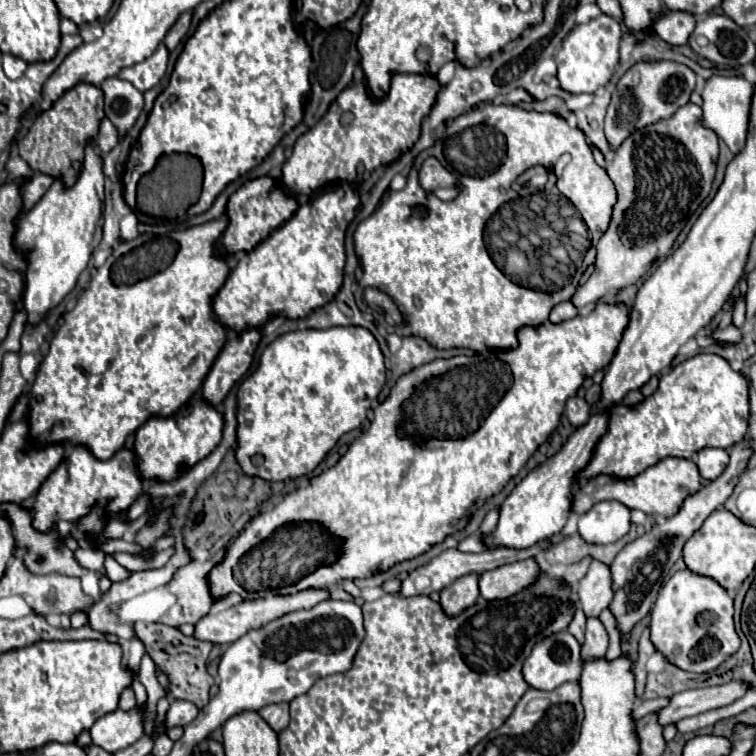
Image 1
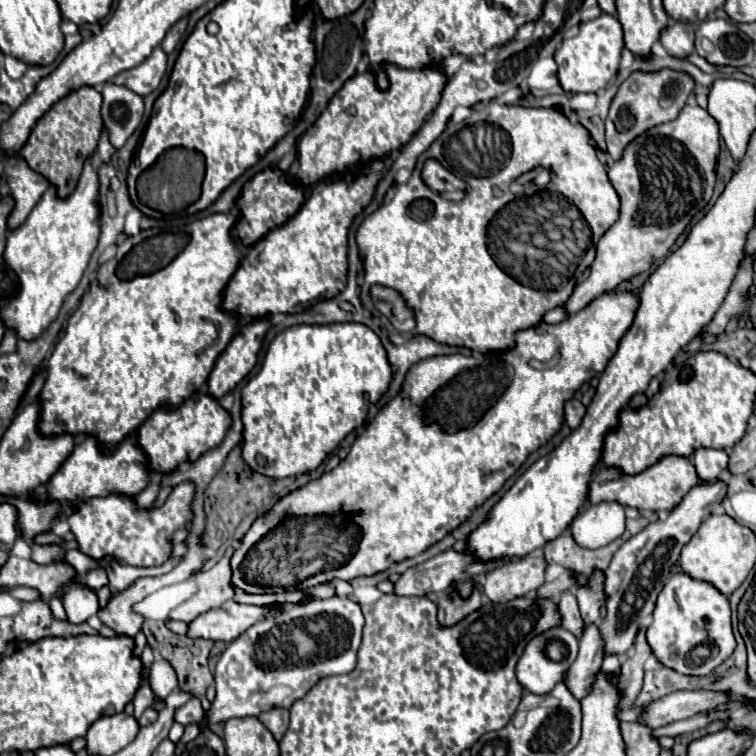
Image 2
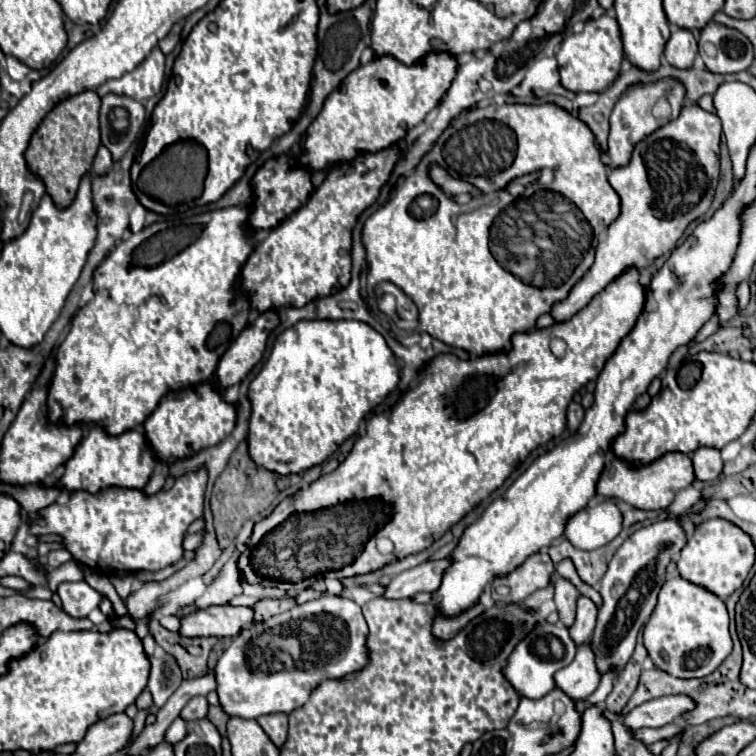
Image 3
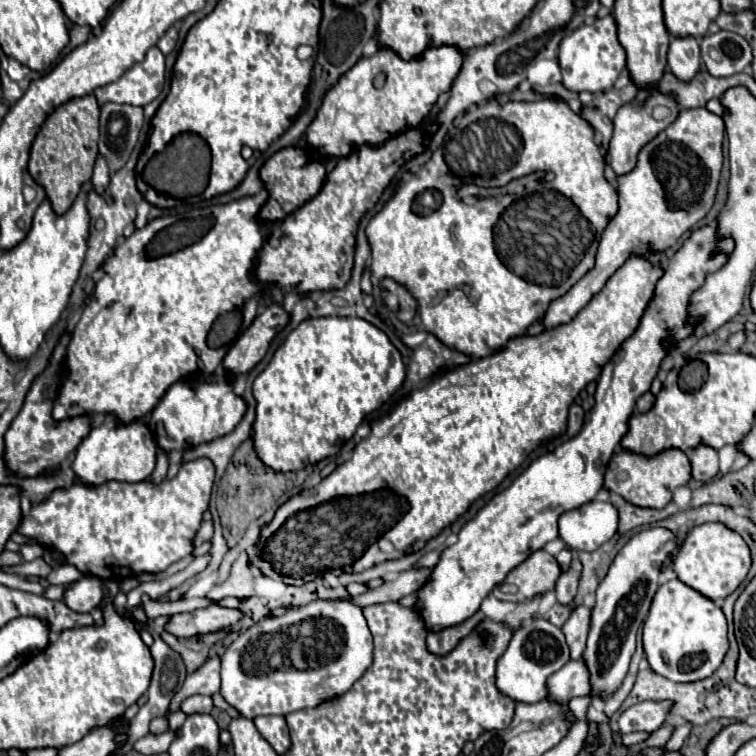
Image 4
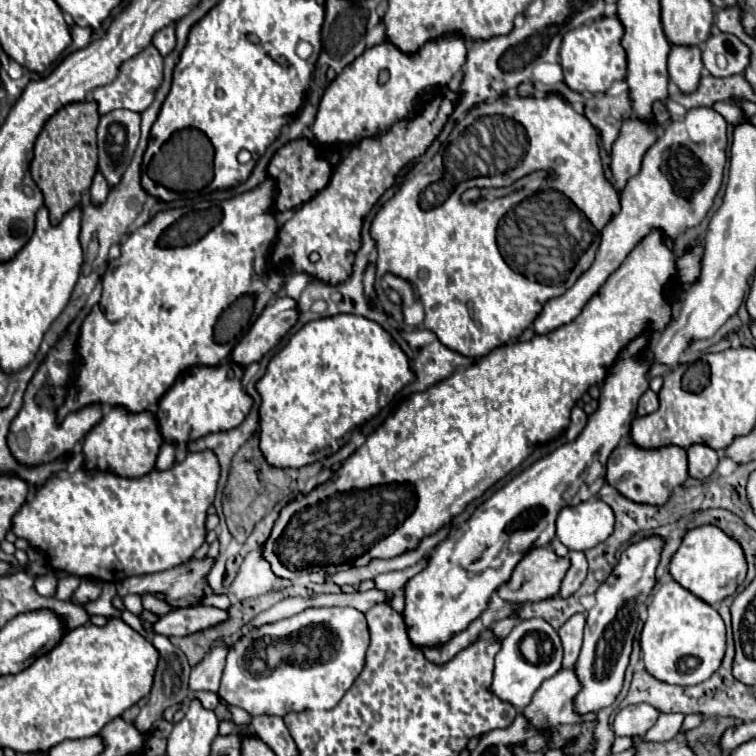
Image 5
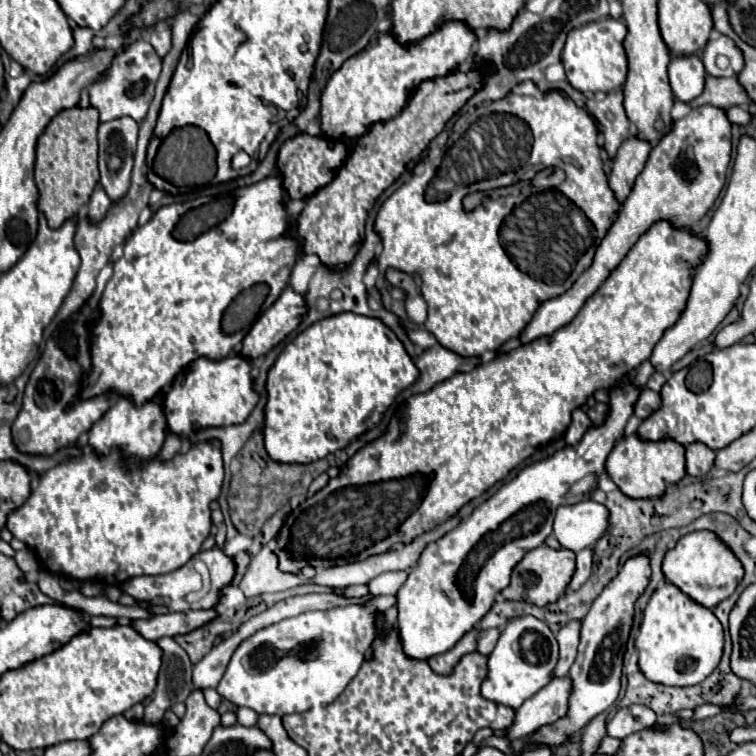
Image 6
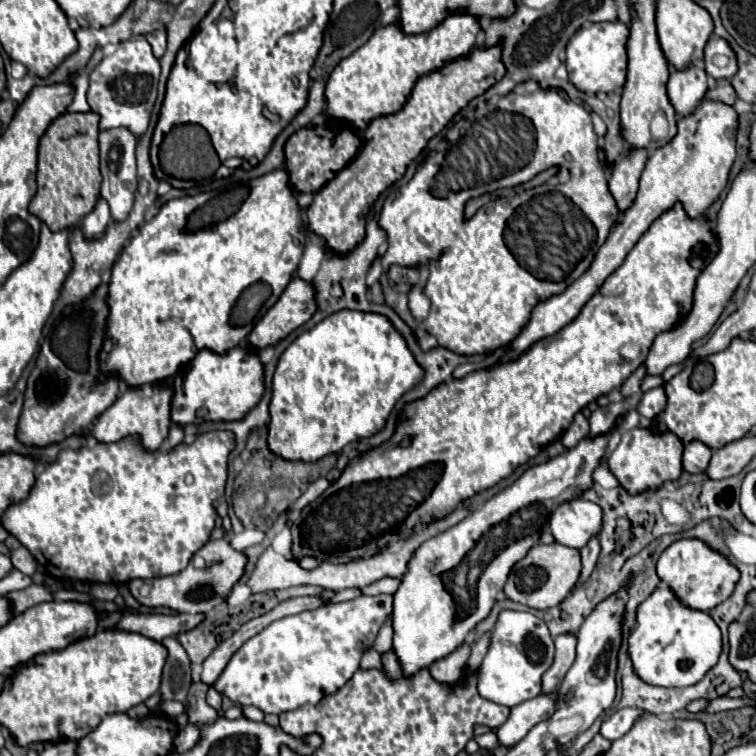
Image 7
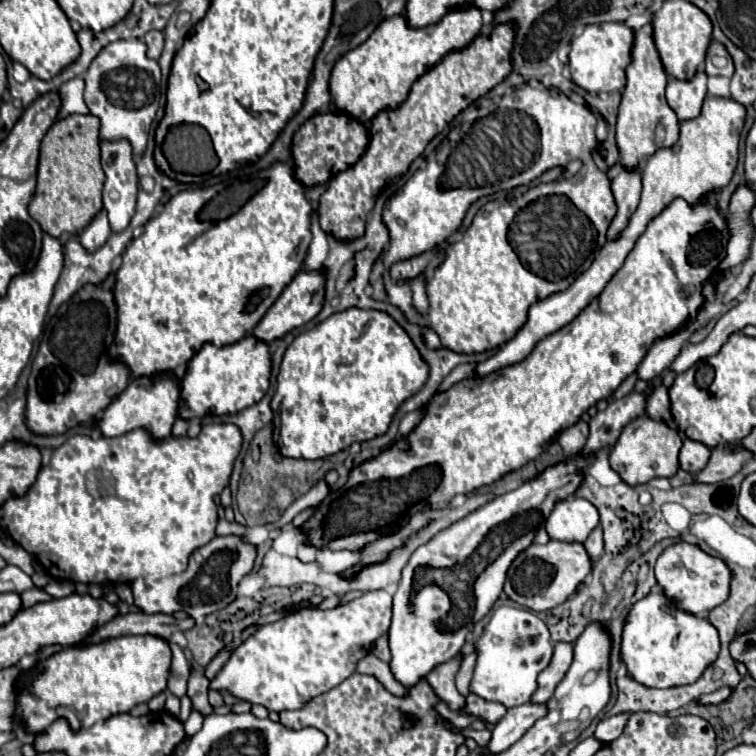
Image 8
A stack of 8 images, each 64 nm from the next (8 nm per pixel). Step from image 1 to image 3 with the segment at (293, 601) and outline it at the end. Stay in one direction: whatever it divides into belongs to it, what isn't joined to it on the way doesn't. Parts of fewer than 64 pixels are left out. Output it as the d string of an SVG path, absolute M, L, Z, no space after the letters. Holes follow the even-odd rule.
M210 606L180 620L182 636L216 636L234 638L238 630L254 624L254 610L246 606Z

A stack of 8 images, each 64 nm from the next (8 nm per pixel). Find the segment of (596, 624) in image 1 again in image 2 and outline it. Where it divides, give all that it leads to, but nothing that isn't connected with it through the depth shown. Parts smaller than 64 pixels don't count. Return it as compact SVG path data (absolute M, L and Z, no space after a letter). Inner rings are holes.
M592 624L588 626L588 630L584 630L584 636L580 638L580 654L566 674L566 686L578 700L582 700L588 694L592 678L600 670L602 660L604 660L604 638L598 626Z

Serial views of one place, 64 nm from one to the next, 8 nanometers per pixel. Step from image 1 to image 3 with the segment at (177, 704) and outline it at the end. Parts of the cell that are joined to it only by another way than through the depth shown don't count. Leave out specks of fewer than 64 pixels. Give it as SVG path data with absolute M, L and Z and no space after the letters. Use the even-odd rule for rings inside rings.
M196 696L196 698L192 698L192 700L184 706L184 710L180 712L180 718L182 718L184 722L192 722L192 720L204 718L206 712L208 712L208 700L206 700L204 696Z

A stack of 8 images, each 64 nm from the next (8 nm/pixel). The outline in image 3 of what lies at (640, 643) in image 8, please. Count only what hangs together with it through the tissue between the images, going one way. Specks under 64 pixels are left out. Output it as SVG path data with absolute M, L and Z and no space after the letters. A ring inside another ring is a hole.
M676 576L658 594L658 604L644 628L644 646L656 668L678 678L702 678L712 674L732 652L728 624L726 604L716 594Z

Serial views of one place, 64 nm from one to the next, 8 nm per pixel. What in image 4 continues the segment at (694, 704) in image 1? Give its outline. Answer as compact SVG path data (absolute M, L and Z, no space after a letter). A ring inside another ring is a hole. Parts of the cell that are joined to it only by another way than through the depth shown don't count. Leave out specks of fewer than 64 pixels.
M640 702L632 708L628 708L620 720L618 720L618 728L622 734L628 732L654 732L658 730L666 720L668 720L668 706L672 706L672 702Z

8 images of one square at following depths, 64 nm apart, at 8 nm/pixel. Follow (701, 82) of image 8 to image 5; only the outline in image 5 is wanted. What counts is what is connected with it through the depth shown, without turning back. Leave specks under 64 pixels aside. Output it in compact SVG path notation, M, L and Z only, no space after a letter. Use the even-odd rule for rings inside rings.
M672 46L668 56L670 80L682 92L694 92L702 72L702 58L698 46Z

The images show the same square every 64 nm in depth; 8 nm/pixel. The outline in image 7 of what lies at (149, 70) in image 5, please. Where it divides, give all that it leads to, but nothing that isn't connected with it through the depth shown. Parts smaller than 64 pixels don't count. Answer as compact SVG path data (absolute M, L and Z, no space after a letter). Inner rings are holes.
M146 38L126 40L112 56L102 58L102 62L90 72L90 88L88 88L88 104L90 110L100 116L100 130L126 126L136 134L136 138L140 138L146 132L150 122L150 112L156 100L158 70L160 70L160 62L152 54L152 48L146 42ZM128 80L130 80L130 88L124 88Z

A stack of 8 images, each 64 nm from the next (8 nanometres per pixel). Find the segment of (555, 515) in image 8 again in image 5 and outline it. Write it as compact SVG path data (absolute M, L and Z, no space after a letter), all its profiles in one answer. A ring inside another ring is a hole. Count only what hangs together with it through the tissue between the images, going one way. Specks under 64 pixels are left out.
M588 500L564 508L556 520L556 536L570 550L590 550L614 530L614 512L602 500Z

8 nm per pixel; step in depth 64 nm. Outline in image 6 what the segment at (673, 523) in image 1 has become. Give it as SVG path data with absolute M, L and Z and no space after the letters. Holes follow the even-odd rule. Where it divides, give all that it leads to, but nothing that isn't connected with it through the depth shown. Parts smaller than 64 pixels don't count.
M640 552L632 558L628 558L616 578L612 578L600 596L592 602L590 612L582 620L580 630L580 646L578 646L578 658L572 664L568 676L574 682L574 692L570 698L570 710L568 716L558 720L556 726L542 726L532 740L544 742L544 744L560 744L562 736L568 732L578 732L584 728L596 714L610 708L620 692L620 678L622 678L622 664L624 664L624 652L626 642L634 624L634 604L636 600L646 592L646 586L650 584L650 556L646 552Z

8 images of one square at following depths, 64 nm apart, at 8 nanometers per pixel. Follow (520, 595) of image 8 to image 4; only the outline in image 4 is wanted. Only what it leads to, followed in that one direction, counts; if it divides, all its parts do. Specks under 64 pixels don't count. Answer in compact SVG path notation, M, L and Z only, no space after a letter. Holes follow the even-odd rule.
M544 550L532 552L516 570L508 574L506 584L516 586L516 596L498 596L498 598L516 598L516 602L534 598L536 594L546 594L554 590L556 578L560 576L560 566L554 556Z

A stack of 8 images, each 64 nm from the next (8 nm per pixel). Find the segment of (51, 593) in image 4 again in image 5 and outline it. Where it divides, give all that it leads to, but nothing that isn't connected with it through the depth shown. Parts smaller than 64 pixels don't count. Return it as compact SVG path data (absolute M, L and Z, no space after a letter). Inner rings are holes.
M70 575L66 578L61 578L58 581L56 594L54 598L58 600L67 601L70 600L74 590L78 588L80 584L80 578L74 575Z

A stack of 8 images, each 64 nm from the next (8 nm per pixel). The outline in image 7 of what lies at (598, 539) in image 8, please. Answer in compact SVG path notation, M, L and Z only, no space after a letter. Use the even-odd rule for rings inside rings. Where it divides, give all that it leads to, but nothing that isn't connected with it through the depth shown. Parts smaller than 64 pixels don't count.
M592 538L582 550L580 550L580 556L582 556L582 572L580 572L580 578L578 582L584 582L592 570L594 570L594 564L596 564L596 558L600 554L600 544L598 544L598 538Z

